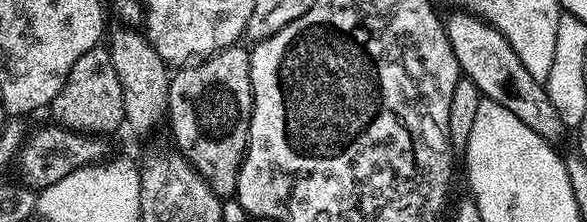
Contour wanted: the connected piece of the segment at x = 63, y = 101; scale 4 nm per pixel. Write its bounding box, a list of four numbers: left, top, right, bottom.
[51,44,125,135]

